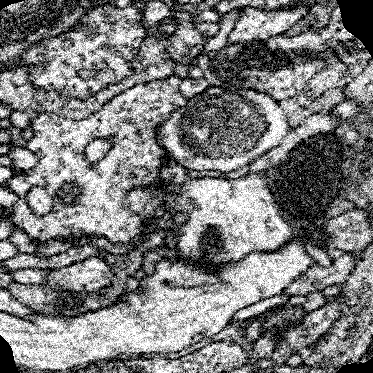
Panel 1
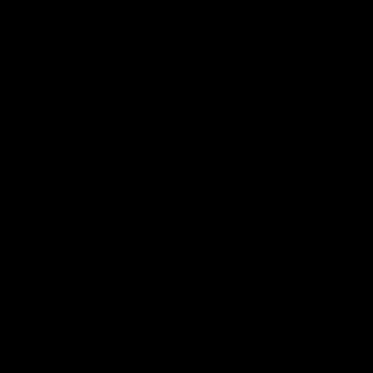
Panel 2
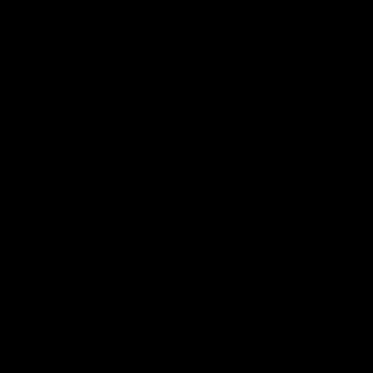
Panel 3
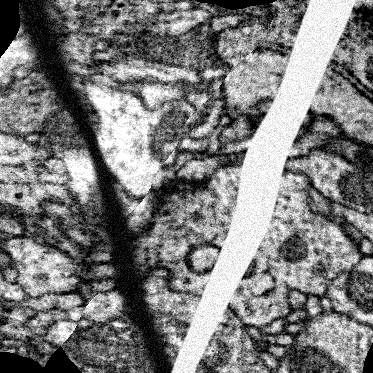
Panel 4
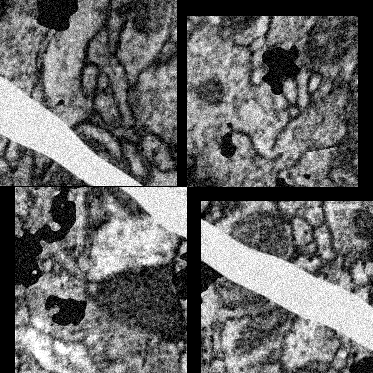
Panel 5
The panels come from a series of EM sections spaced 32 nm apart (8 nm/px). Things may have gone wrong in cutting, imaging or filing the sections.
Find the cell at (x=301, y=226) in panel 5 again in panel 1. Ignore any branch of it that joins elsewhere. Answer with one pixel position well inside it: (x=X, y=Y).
(x=189, y=87)

